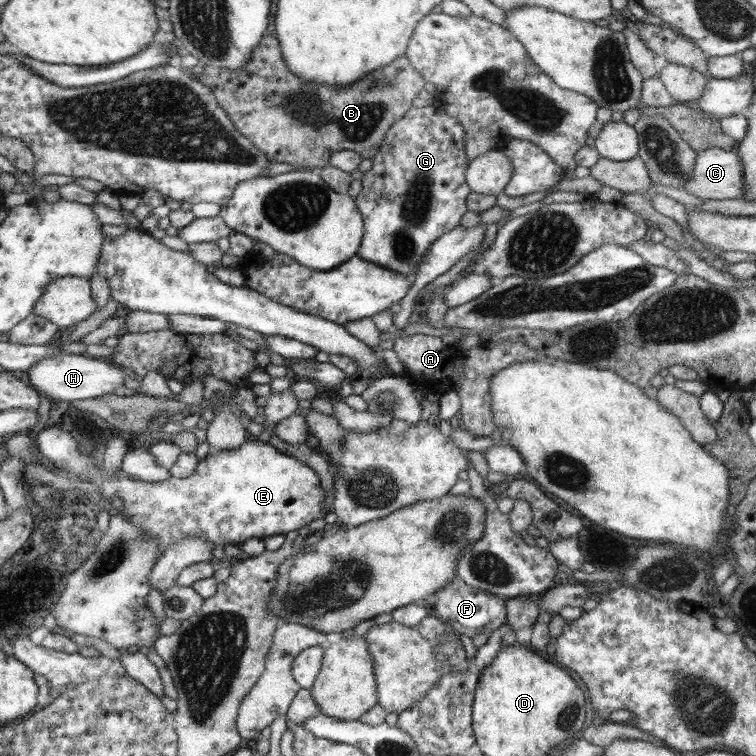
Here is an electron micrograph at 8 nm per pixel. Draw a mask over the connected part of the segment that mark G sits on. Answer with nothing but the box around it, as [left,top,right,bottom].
[355,105,472,280]

